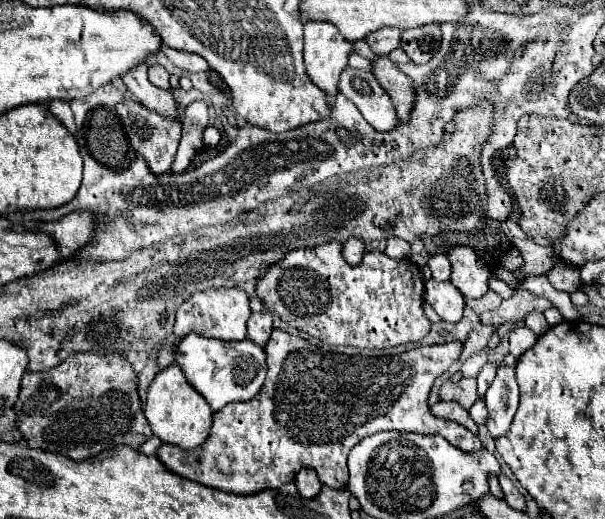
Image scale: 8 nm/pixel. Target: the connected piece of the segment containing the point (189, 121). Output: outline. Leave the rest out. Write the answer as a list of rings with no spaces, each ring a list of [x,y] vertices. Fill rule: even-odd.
[[[196,100],[184,108],[182,138],[180,148],[176,152],[176,160],[172,164],[172,172],[184,172],[190,160],[204,148],[202,130],[206,126],[208,126],[208,104],[204,100]]]

